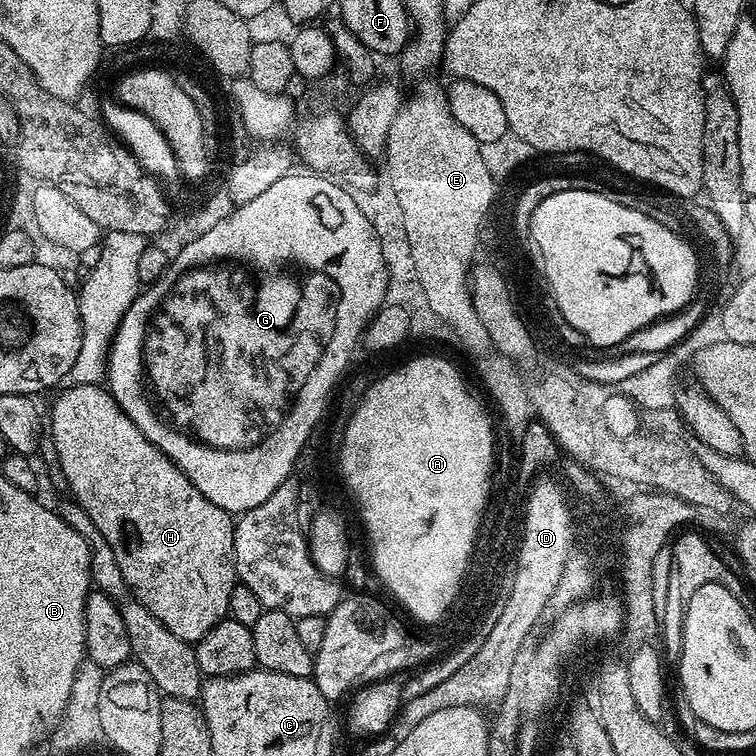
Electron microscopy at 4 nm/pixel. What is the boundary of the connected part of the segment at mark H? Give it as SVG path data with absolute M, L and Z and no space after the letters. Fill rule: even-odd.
M74 384L65 389L65 392L52 404L50 440L52 436L52 448L56 451L60 472L64 475L69 490L72 491L71 499L80 504L82 510L86 510L86 514L90 514L90 522L98 526L98 534L102 534L102 538L110 542L110 550L114 550L114 558L118 558L118 570L122 570L122 578L126 578L128 591L142 602L142 606L146 606L146 610L150 610L150 614L154 614L154 618L158 618L158 622L166 626L166 630L170 630L170 634L174 634L174 638L182 638L187 644L195 645L196 641L204 637L218 621L228 616L230 590L234 590L238 582L234 558L236 526L233 513L214 506L214 502L210 502L210 498L206 498L206 494L202 494L202 490L198 490L198 486L190 482L190 478L177 466L176 461L162 454L158 446L151 444L142 434L142 430L138 430L138 426L134 426L134 422L118 406L118 402L107 387L100 384Z

